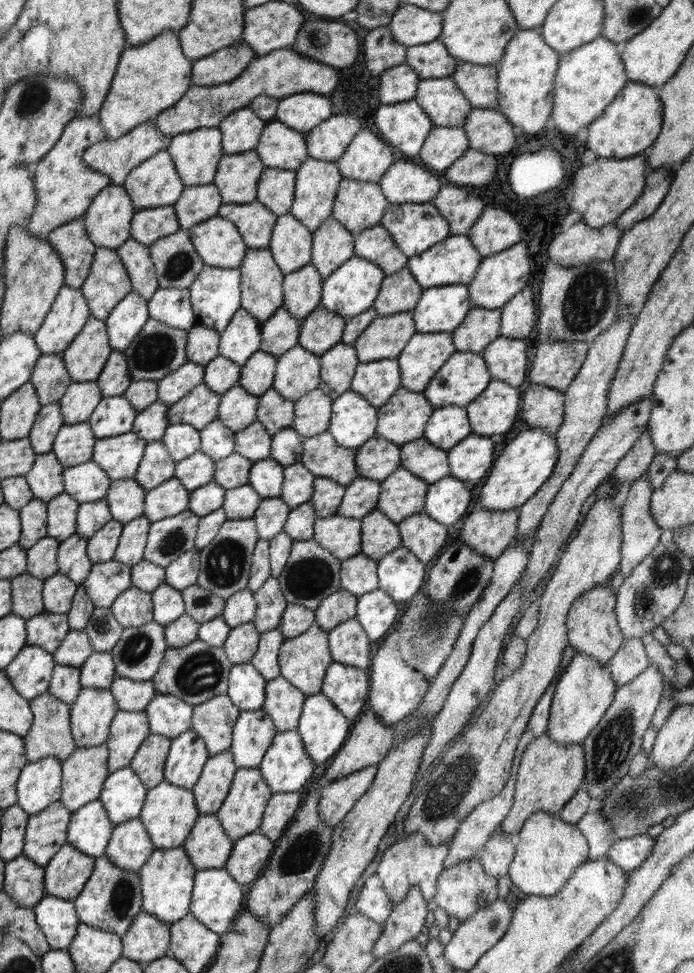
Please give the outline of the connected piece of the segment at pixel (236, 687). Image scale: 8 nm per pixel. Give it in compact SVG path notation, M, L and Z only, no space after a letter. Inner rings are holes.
M251 663L234 665L229 674L227 696L240 712L263 709L266 683Z

